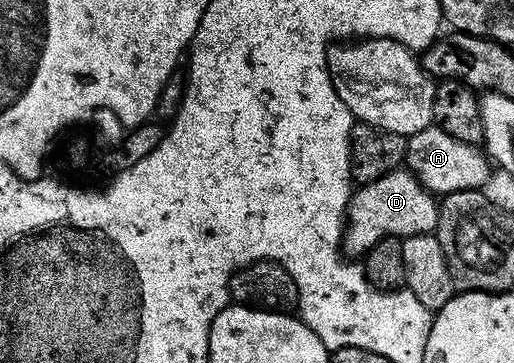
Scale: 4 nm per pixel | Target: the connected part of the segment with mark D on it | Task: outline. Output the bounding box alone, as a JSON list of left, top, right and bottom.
[344,168,439,256]

